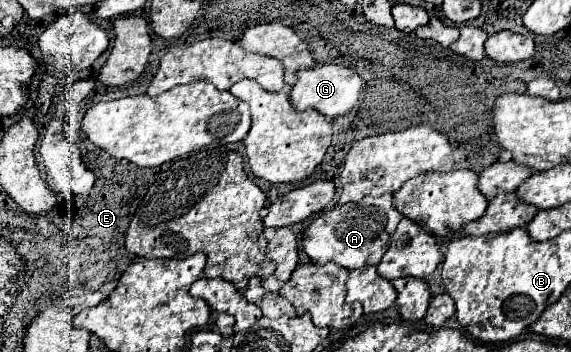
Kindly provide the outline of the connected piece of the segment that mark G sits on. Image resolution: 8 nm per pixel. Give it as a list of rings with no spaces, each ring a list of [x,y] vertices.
[[[319,65],[313,69],[301,69],[297,77],[297,83],[289,91],[289,99],[295,111],[315,109],[325,117],[339,117],[355,107],[361,93],[361,77],[351,75],[351,71],[345,71],[345,67],[341,65]]]

